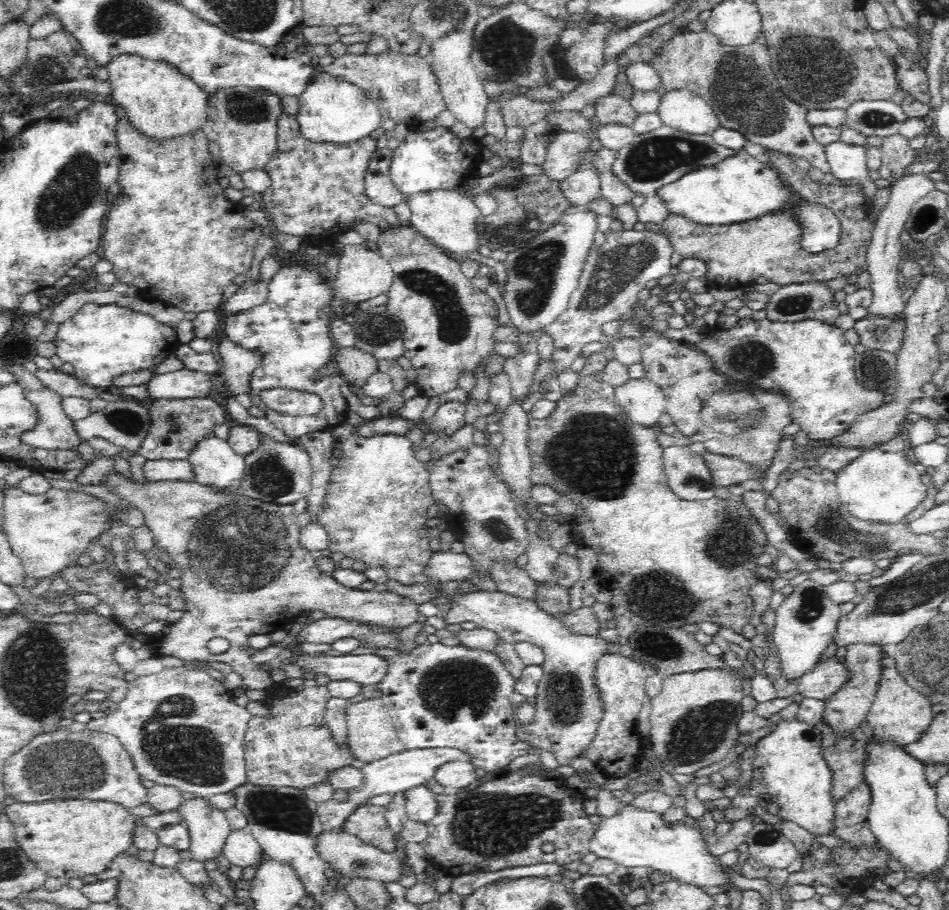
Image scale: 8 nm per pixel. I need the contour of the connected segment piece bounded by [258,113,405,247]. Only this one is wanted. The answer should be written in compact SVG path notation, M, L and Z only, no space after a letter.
M284 113L279 118L277 136L277 154L265 167L265 172L272 178L272 186L266 194L258 198L262 210L271 222L276 233L290 234L302 238L306 245L322 247L333 244L337 236L355 230L359 224L375 224L382 232L395 231L405 224L397 218L393 208L382 208L372 203L366 193L366 175L376 152L377 142L371 138L358 140L356 144L348 144L341 148L334 144L313 142L304 137L300 122L296 115Z

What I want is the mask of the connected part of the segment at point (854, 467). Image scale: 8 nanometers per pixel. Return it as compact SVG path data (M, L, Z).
M899 431L883 447L865 449L861 457L837 473L837 492L848 514L865 523L895 525L924 502L928 487L920 479L923 470L906 457L903 451L906 446L907 441Z

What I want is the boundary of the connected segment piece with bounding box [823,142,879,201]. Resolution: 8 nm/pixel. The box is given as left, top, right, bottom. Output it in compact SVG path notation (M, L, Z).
M836 142L824 145L823 149L834 178L839 181L861 184L866 201L873 199L879 188L874 181L869 179L864 147L855 148Z

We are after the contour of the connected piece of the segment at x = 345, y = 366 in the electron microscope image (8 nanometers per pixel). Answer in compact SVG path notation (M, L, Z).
M355 346L333 348L334 360L338 363L339 374L351 387L363 387L368 379L378 372L377 358Z

